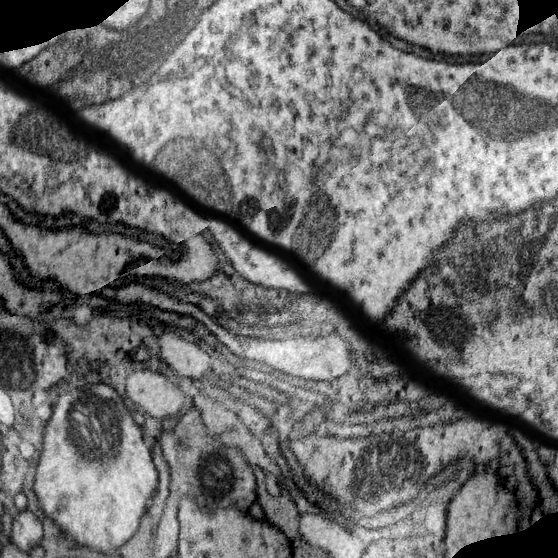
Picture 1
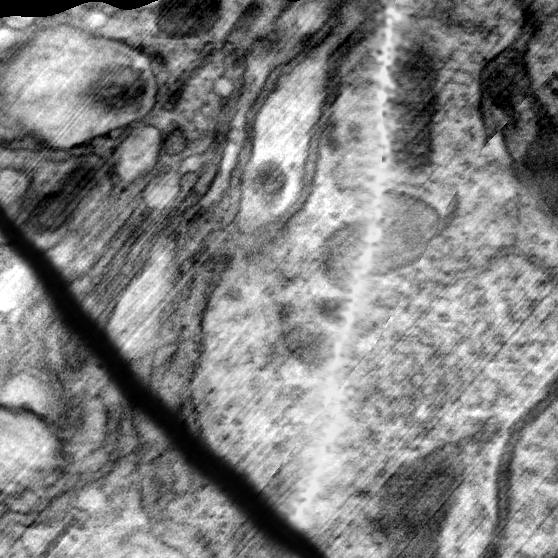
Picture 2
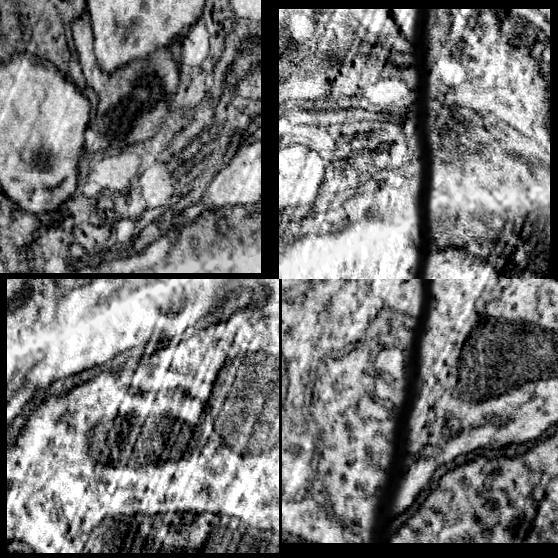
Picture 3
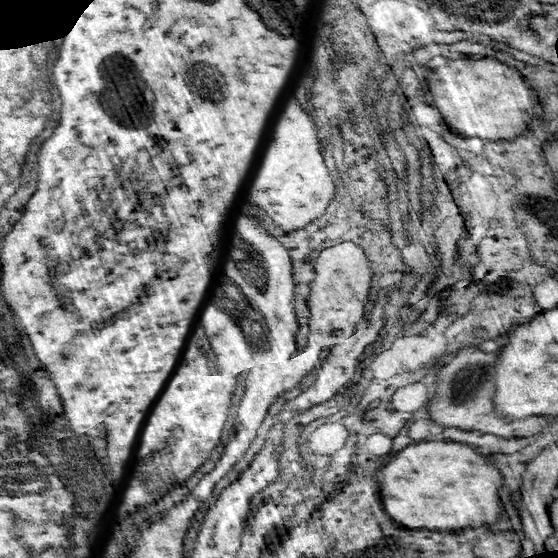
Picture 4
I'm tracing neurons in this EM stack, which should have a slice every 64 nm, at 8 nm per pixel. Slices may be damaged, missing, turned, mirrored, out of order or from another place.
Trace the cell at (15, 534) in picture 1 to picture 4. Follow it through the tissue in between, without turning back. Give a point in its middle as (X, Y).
(501, 547)

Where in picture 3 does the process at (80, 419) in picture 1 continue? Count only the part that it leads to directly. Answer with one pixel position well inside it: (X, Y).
(32, 119)

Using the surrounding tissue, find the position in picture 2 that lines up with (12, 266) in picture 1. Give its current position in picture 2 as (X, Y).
(291, 49)

